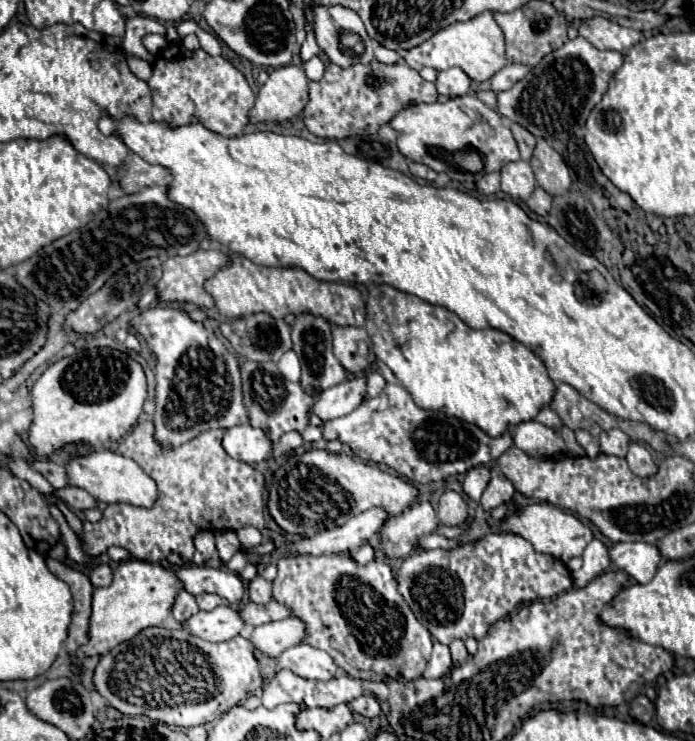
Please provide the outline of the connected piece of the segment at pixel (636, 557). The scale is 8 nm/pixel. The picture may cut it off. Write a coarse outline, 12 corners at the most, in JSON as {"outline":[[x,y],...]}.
{"outline":[[645,542],[611,544],[609,558],[639,584],[653,580],[661,554]]}

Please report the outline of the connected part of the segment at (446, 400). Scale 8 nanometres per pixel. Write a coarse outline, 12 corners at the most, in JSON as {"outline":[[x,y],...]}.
{"outline":[[387,284],[375,356],[419,408],[501,436],[549,406],[527,346]]}

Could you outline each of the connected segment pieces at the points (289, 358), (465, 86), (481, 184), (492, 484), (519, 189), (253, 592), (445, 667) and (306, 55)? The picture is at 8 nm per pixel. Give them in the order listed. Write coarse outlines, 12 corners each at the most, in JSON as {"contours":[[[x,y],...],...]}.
{"contours":[[[293,350],[279,360],[287,380],[299,382],[301,364]],[[449,68],[437,76],[437,92],[465,96],[471,78],[461,68]],[[499,172],[481,176],[477,192],[493,196],[499,192]],[[493,474],[481,506],[493,510],[511,502],[513,484],[505,476]],[[529,162],[501,168],[501,190],[527,200],[535,190]],[[255,576],[247,586],[253,602],[271,600],[271,582]],[[433,642],[425,678],[441,678],[451,668],[449,646]],[[305,20],[305,38],[301,46],[301,58],[319,54],[319,46],[315,42],[313,26]]]}

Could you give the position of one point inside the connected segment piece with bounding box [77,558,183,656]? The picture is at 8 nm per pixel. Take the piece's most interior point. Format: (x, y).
(141, 595)

